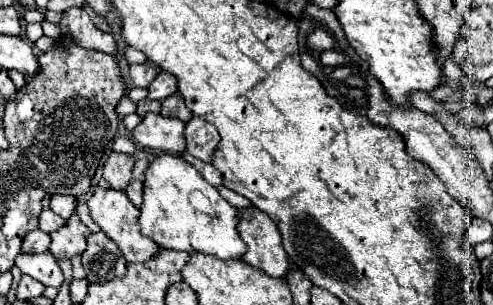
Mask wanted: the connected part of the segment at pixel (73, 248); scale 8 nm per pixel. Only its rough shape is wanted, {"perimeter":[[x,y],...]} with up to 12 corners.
{"perimeter":[[73,213],[50,233],[56,261],[82,255],[90,229]]}

